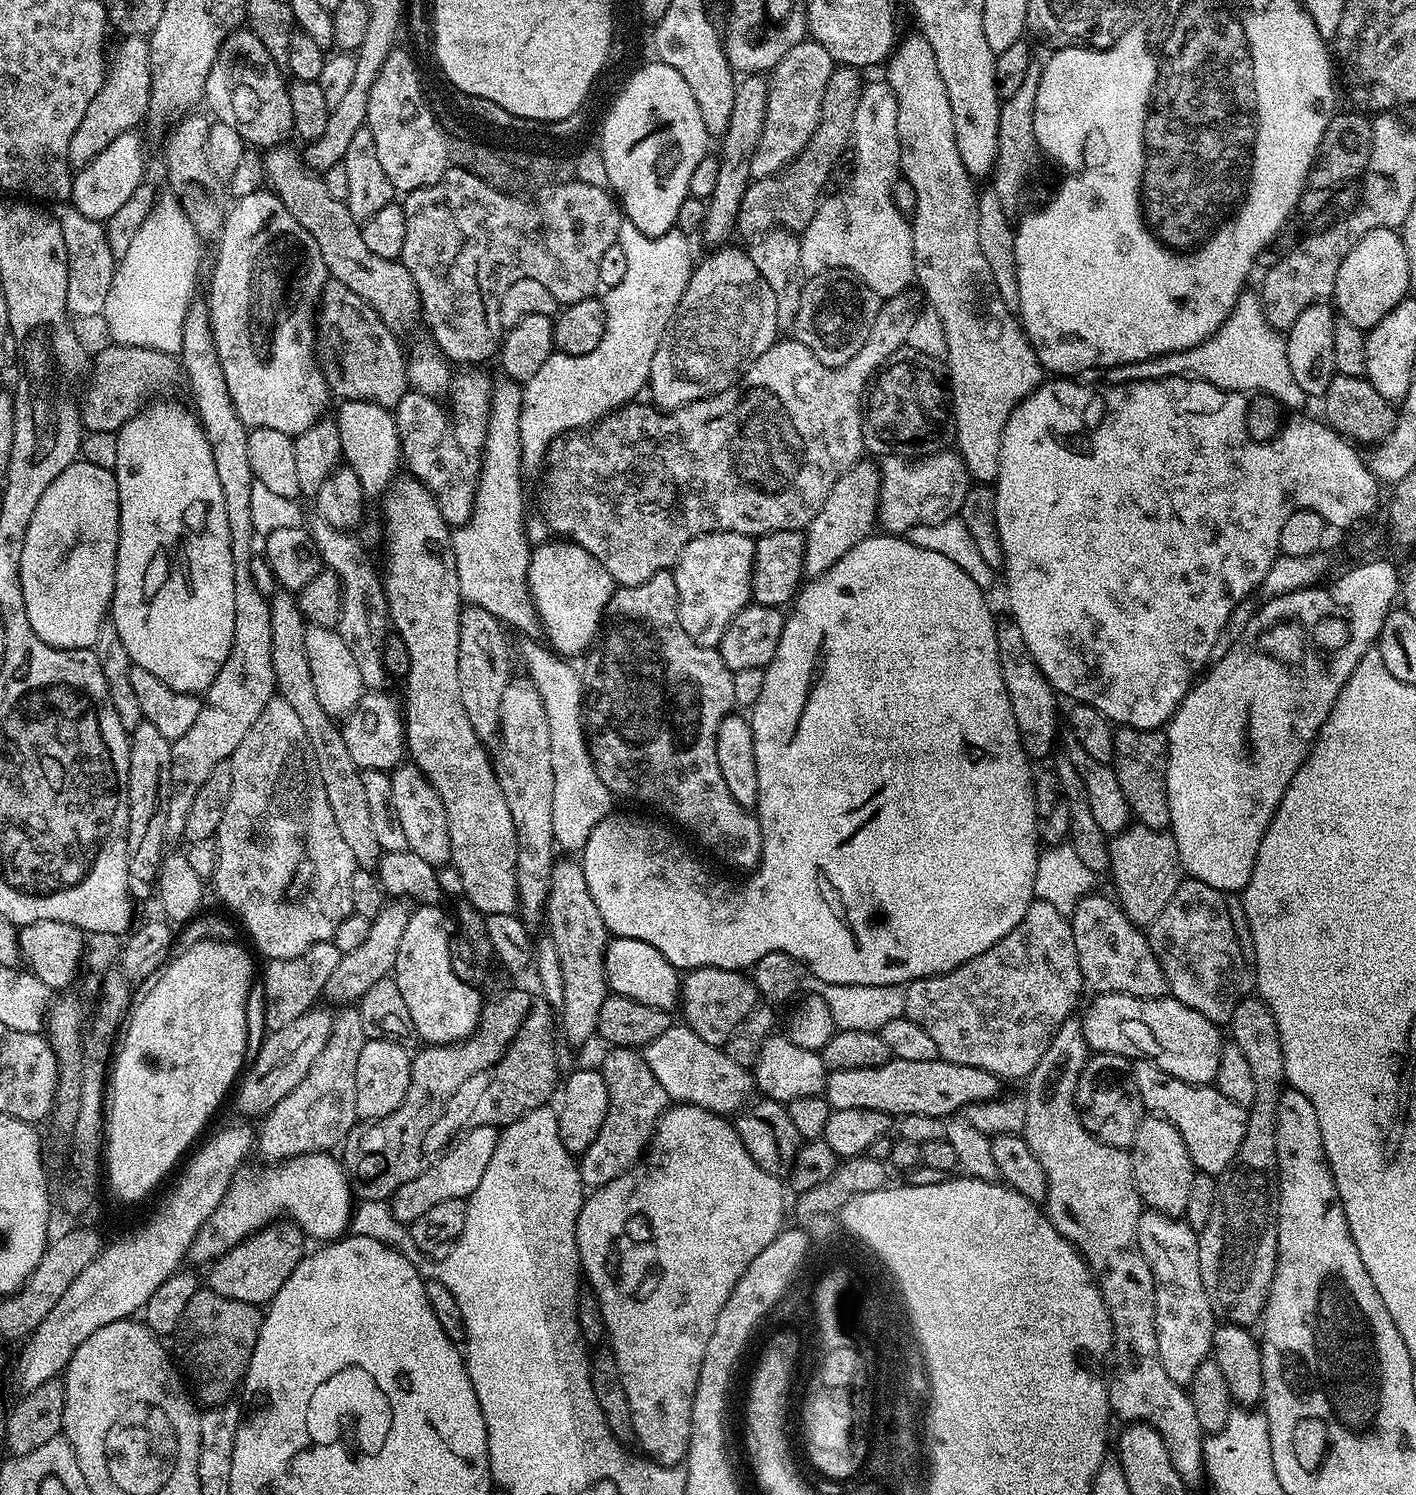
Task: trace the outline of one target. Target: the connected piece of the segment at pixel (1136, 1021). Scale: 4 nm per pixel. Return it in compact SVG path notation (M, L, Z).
M1102 992L1091 997L1092 1005L1082 1015L1082 1035L1093 1053L1109 1052L1128 1057L1129 1061L1151 1060L1166 1074L1187 1084L1211 1085L1218 1074L1221 1029L1198 1010L1163 996L1132 996L1129 992Z

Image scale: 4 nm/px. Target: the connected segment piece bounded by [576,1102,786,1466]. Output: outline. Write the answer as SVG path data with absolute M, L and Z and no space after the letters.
M673 1103L657 1122L656 1133L652 1135L652 1142L642 1159L618 1178L606 1182L601 1188L589 1191L576 1223L580 1267L586 1277L587 1287L596 1295L602 1306L602 1318L608 1327L606 1340L618 1362L622 1386L626 1386L626 1398L630 1398L634 1436L637 1441L640 1439L639 1451L655 1464L676 1466L687 1457L692 1437L694 1394L698 1386L698 1374L702 1370L702 1358L706 1354L706 1342L710 1342L710 1334L714 1334L714 1322L718 1322L718 1313L722 1306L726 1306L726 1298L730 1298L734 1286L738 1286L738 1278L746 1274L746 1266L750 1266L750 1262L754 1262L754 1258L758 1258L758 1254L762 1254L762 1250L766 1250L766 1246L774 1242L774 1238L786 1224L786 1188L781 1177L771 1176L769 1172L762 1170L762 1166L758 1166L758 1162L748 1152L735 1123L724 1116L727 1115L698 1104Z

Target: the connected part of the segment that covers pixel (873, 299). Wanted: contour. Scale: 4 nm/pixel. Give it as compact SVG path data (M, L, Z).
M833 270L811 277L804 284L802 306L794 329L795 339L802 342L822 362L831 368L842 366L862 350L870 338L870 326L878 318L882 297L874 294L857 276L847 270Z

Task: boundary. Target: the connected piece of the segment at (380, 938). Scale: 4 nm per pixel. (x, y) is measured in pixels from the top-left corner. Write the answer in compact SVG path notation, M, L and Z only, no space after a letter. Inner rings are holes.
M396 898L391 902L385 903L381 910L372 921L366 939L355 950L343 953L338 966L334 969L334 974L330 974L324 987L323 999L329 1005L340 1004L339 1006L355 1005L374 986L374 982L382 982L389 979L396 971L398 962L398 946L402 942L402 934L406 931L406 922L410 922L412 912L409 905L403 899Z

